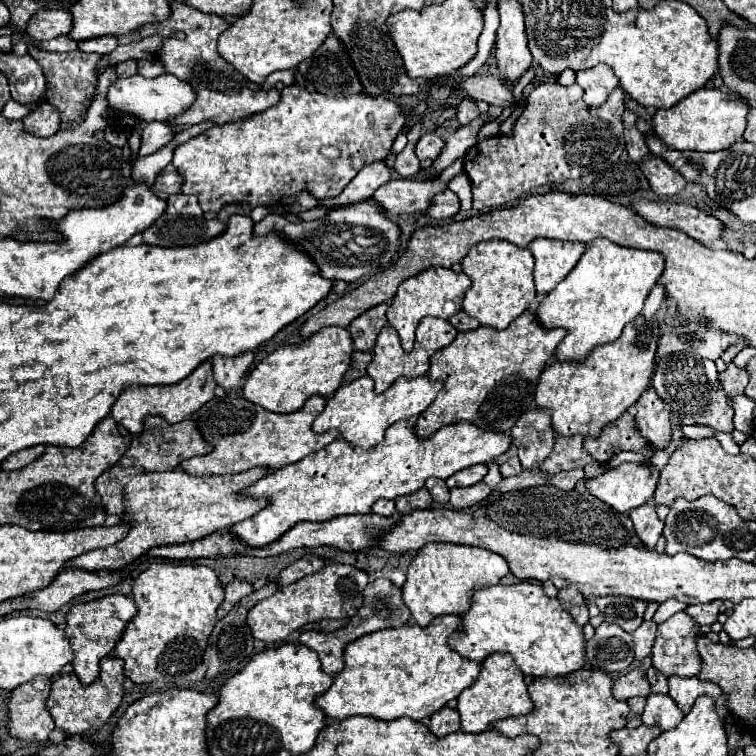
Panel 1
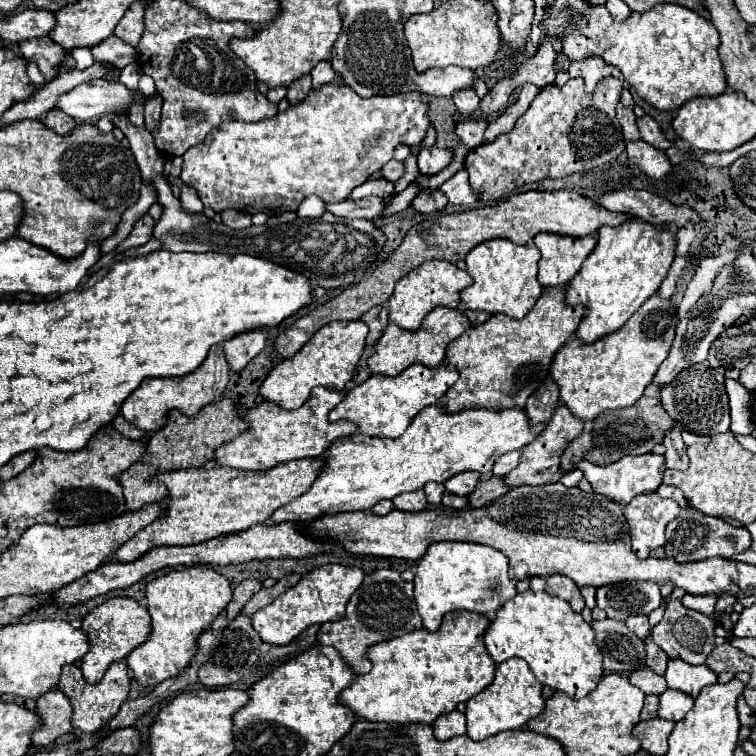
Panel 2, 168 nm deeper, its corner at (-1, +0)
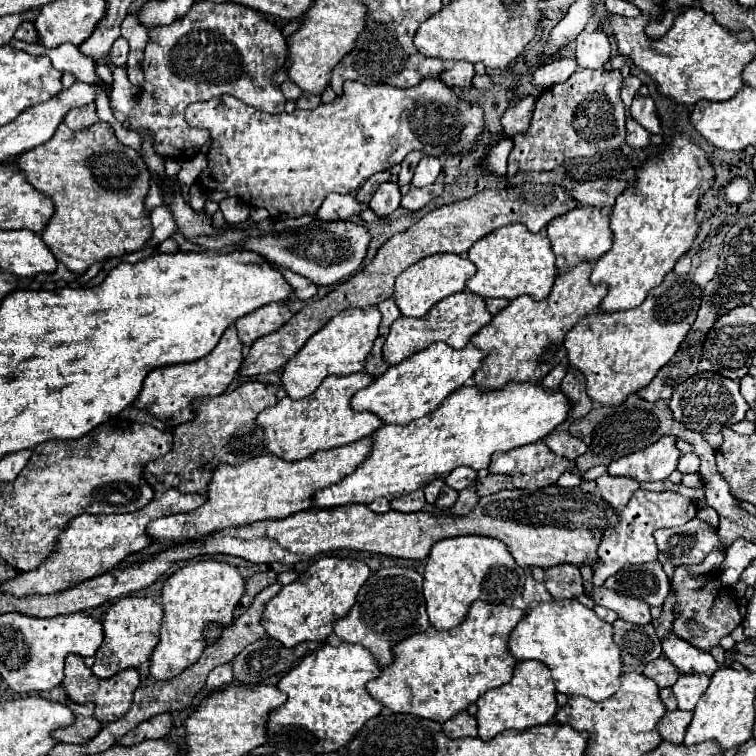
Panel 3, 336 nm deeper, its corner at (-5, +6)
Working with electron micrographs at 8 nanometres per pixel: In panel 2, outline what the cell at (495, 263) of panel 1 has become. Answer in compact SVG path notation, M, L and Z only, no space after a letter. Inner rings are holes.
M507 238L477 244L465 258L473 284L461 292L461 300L469 310L485 310L491 314L507 314L521 320L539 300L543 286L537 280L541 252L535 244L519 246Z

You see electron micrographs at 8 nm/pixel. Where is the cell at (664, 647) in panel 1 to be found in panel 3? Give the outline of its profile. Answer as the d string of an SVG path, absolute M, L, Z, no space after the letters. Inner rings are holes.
M679 566L675 568L671 588L675 596L673 632L677 638L689 642L691 646L709 652L711 648L719 646L723 636L731 634L731 630L741 624L741 614L737 610L733 592L727 594L727 588L721 586L717 576L689 576L685 568Z

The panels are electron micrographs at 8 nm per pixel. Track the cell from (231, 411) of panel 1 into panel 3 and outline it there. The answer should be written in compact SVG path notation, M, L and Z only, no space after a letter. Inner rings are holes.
M357 372L349 376L327 376L311 396L301 400L283 398L273 408L263 410L257 418L257 426L265 434L267 452L287 462L293 462L303 460L317 450L331 450L357 442L375 432L383 422L371 412L353 412L349 406L351 396L357 390L369 386L371 382L373 378L367 372Z

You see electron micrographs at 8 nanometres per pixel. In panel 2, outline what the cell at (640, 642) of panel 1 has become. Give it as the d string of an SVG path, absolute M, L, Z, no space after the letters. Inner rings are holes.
M637 614L637 616L627 618L627 620L625 620L625 626L627 626L629 630L633 630L639 638L647 638L647 634L651 632L651 626L649 626L649 622L647 622L647 616L643 616L643 614Z

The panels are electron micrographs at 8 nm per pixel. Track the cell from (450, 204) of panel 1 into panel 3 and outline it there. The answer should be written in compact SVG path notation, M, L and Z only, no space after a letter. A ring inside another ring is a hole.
M433 182L431 186L423 186L423 188L411 188L409 194L403 196L401 206L407 210L421 210L427 202L431 202L433 198L437 198L443 192L443 184L441 182Z

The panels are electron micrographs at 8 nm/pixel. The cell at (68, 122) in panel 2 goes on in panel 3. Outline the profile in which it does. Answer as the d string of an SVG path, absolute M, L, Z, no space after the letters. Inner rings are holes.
M89 104L89 106L83 106L83 108L73 108L65 116L65 124L71 130L83 130L83 128L95 124L95 122L99 122L99 118L95 114L95 104Z

